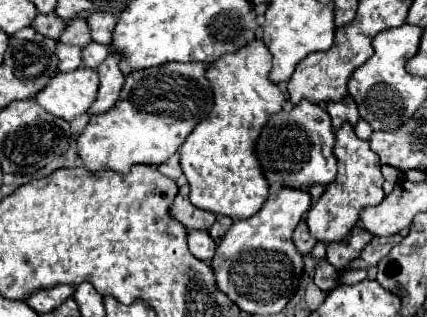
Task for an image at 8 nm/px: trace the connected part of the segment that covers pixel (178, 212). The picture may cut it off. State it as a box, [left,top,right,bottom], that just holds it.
[170,184,216,230]

